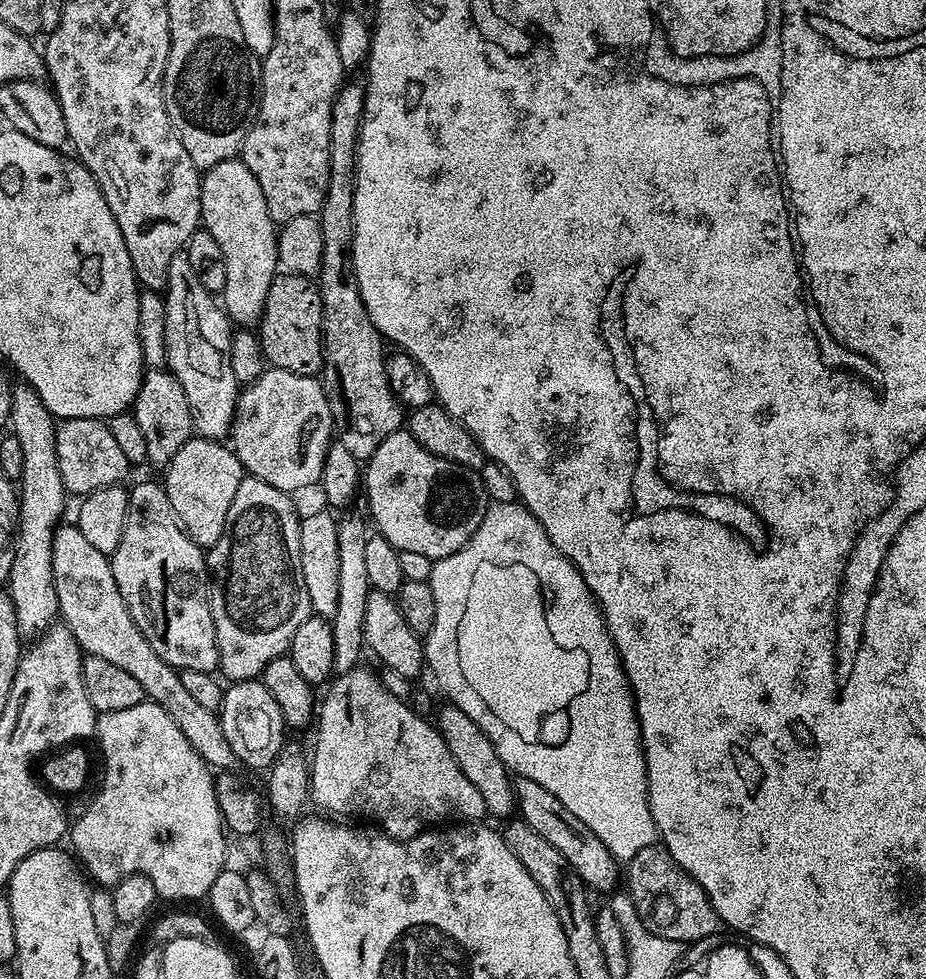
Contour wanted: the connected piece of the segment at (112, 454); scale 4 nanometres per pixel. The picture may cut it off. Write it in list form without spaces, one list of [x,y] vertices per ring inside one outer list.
[[[74,418],[73,420],[60,420],[56,429],[56,449],[58,450],[58,470],[62,474],[65,493],[76,495],[76,498],[89,496],[94,490],[102,490],[111,484],[120,484],[123,476],[130,472],[130,465],[126,457],[110,435],[107,423],[103,419]]]

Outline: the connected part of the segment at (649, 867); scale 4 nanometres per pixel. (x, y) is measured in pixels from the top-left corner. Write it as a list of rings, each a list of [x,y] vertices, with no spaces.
[[[659,843],[646,846],[646,850],[638,850],[632,860],[626,864],[626,891],[634,910],[638,910],[638,918],[642,918],[642,926],[650,930],[650,934],[658,934],[658,938],[670,938],[687,942],[687,940],[704,940],[722,925],[706,890],[674,862],[674,858]]]

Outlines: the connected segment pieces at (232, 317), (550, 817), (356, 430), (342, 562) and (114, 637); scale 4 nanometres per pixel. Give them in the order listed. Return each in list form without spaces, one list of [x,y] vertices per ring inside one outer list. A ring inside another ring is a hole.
[[[233,158],[218,162],[203,173],[200,218],[203,231],[214,234],[214,242],[218,242],[226,262],[222,307],[228,313],[229,321],[236,326],[259,325],[260,315],[266,306],[266,294],[270,294],[270,282],[278,275],[278,226],[270,218],[270,210],[266,210],[266,198],[262,198],[258,178],[250,174],[250,166],[246,166],[243,160]]]
[[[516,776],[514,791],[515,811],[519,819],[525,820],[535,832],[542,834],[542,838],[546,838],[546,842],[550,842],[550,846],[554,846],[554,850],[558,850],[558,854],[562,854],[562,858],[570,862],[572,869],[589,889],[597,888],[600,892],[611,893],[617,887],[616,879],[619,876],[621,879],[622,876],[621,869],[620,872],[616,869],[619,868],[618,861],[612,857],[610,850],[606,850],[606,846],[602,846],[602,838],[598,838],[598,834],[594,834],[594,830],[590,830],[586,822],[581,822],[574,814],[570,814],[570,810],[566,810],[566,806],[562,806],[562,802],[558,802],[558,798],[550,794],[550,790],[538,786],[538,782],[530,782],[530,778]]]
[[[340,296],[340,300],[332,300],[332,308],[328,308],[328,300],[320,301],[324,315],[322,383],[330,402],[334,432],[338,443],[346,446],[356,460],[367,462],[374,450],[390,438],[390,434],[401,431],[406,420],[402,405],[390,390],[386,378],[386,340],[374,322],[370,322],[370,314],[366,314],[366,306],[360,296],[348,296],[348,300]],[[352,312],[356,312],[356,316],[364,316],[364,320],[348,320]]]
[[[360,516],[339,517],[338,530],[338,610],[330,617],[334,634],[333,673],[349,672],[361,663],[360,655],[365,655],[364,619],[370,585],[366,578],[366,542],[364,520]]]
[[[61,526],[57,528],[52,543],[52,569],[60,607],[59,619],[68,627],[70,634],[74,634],[81,652],[106,658],[106,662],[114,662],[114,666],[127,670],[138,681],[138,686],[142,686],[145,697],[162,706],[162,710],[178,722],[178,730],[186,734],[186,742],[194,746],[209,768],[235,769],[232,767],[237,767],[238,761],[234,750],[230,750],[230,742],[226,742],[226,734],[222,734],[219,715],[198,703],[187,692],[186,686],[182,686],[180,672],[154,654],[154,646],[146,642],[142,630],[138,630],[134,618],[130,618],[130,610],[118,590],[118,582],[114,582],[111,559],[104,556],[102,550],[97,550],[80,528]]]

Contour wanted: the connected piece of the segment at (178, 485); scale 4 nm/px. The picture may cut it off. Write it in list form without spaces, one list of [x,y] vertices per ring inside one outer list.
[[[193,438],[174,454],[165,472],[162,483],[181,528],[201,550],[213,548],[222,538],[230,502],[234,502],[234,494],[238,494],[238,486],[244,481],[243,462],[227,443]]]

